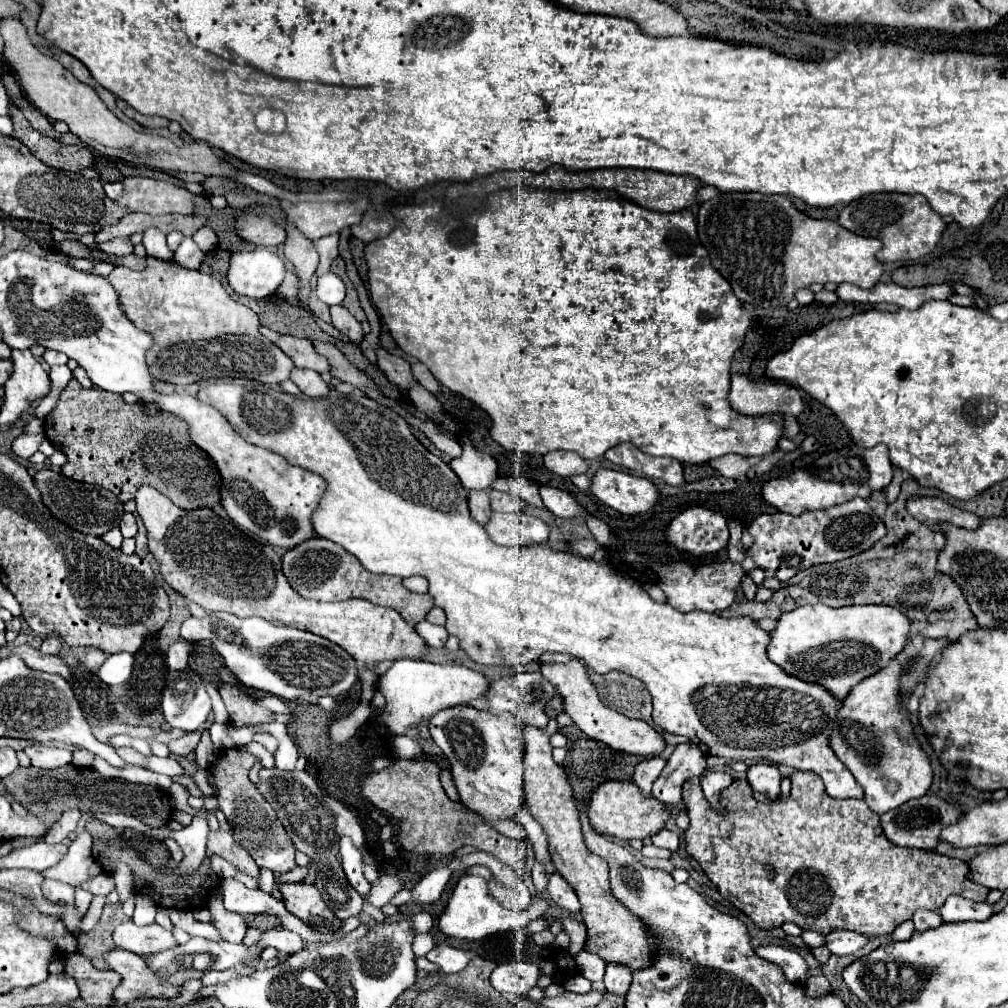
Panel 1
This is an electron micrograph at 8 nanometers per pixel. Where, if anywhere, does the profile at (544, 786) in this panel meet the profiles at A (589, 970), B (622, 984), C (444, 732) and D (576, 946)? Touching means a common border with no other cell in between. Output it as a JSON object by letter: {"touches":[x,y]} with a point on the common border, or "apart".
{"A":{"touches":[595,954]},"B":{"touches":[620,964]},"C":{"touches":[521,763]},"D":{"touches":[585,934]}}

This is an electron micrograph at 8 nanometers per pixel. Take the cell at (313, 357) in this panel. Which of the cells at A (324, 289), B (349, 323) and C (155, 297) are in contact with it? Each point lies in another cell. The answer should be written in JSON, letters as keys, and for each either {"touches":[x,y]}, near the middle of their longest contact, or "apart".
{"A":"apart","B":"apart","C":{"touches":[276,345]}}

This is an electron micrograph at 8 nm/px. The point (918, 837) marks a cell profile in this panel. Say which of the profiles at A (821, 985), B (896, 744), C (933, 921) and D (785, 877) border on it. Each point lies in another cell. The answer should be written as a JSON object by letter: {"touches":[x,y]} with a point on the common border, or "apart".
{"A":"apart","B":{"touches":[903,803]},"C":"apart","D":{"touches":[899,845]}}

